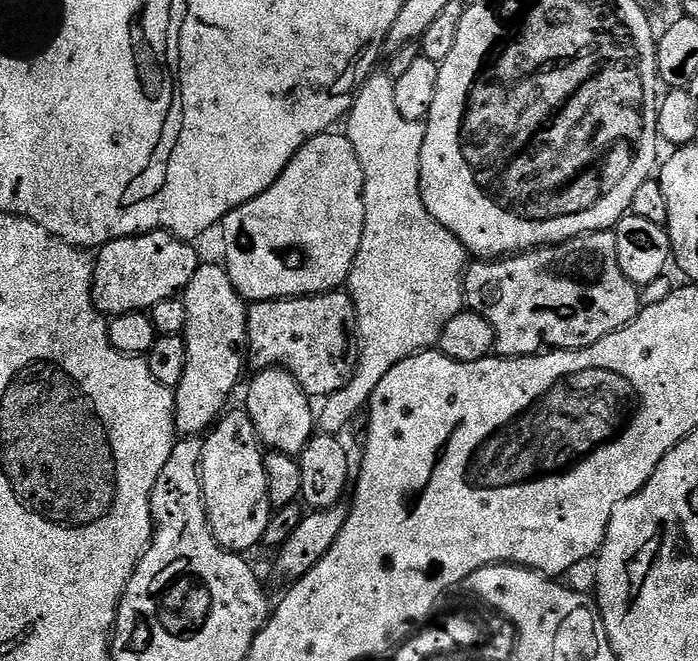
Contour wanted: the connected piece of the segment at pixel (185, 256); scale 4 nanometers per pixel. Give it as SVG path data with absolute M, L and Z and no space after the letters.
M163 230L159 232L146 232L143 236L127 236L121 240L111 240L109 244L103 245L94 256L94 263L92 266L92 301L94 302L94 306L99 312L104 313L105 317L111 318L113 316L121 316L127 312L151 310L158 302L162 302L166 298L183 293L184 288L190 282L190 278L194 278L194 274L200 269L202 263L201 257L196 257L196 252L192 248L195 247L193 247L191 243L180 240L177 236L173 236L172 233Z

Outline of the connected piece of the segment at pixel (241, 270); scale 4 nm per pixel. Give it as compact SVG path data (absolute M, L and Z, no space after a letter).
M332 135L306 141L270 190L224 217L223 263L245 301L322 296L347 285L366 226L364 175L347 135Z

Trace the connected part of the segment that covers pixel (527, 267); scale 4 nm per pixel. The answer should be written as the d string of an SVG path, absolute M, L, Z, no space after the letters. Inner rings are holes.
M615 231L607 232L587 232L584 236L575 236L572 240L563 240L561 244L549 244L543 248L532 248L528 252L517 252L514 256L506 256L495 260L481 259L479 262L472 262L467 265L464 273L464 303L469 309L478 314L482 314L482 318L486 318L486 322L490 322L490 326L494 326L494 338L496 339L496 352L501 356L535 356L545 350L575 350L577 348L589 348L594 342L598 342L602 338L606 338L610 334L614 334L620 328L626 327L641 310L640 288L630 282L630 278L626 278L626 274L622 274L622 266L618 266L618 246L616 245Z

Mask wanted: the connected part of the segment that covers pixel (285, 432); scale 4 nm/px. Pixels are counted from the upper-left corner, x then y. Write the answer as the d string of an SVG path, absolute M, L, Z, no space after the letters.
M261 368L255 375L248 384L248 397L242 404L250 422L254 422L254 430L261 445L273 452L299 457L311 442L318 424L313 401L302 390L302 386L298 386L294 374L290 374L284 368Z

